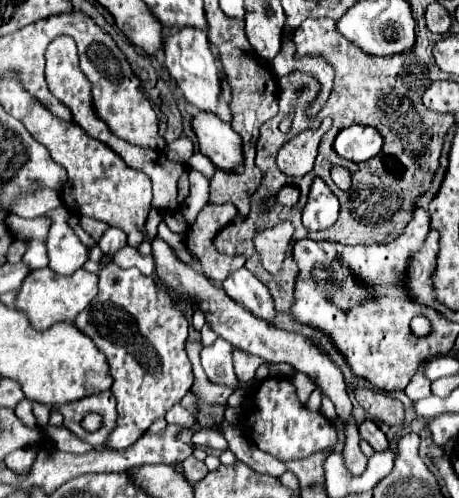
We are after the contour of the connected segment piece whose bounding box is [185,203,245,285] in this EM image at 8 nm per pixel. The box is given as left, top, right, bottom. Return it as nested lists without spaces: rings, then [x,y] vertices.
[[[207,203],[197,215],[197,221],[185,233],[185,247],[197,259],[199,271],[215,285],[221,285],[225,275],[237,267],[243,267],[245,261],[241,255],[225,257],[213,245],[215,235],[235,219],[237,219],[235,205]]]

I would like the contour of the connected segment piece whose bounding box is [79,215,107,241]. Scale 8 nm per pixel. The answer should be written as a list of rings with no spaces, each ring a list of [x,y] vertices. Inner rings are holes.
[[[79,217],[79,225],[83,227],[83,231],[85,233],[89,233],[95,241],[99,241],[101,239],[101,235],[103,235],[103,231],[107,231],[107,225],[103,223],[103,221],[97,221],[97,219],[91,219],[91,217]]]

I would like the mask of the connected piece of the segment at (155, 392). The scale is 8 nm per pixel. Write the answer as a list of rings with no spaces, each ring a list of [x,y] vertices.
[[[109,263],[99,273],[99,295],[83,313],[79,313],[75,325],[85,335],[89,335],[95,341],[95,345],[107,355],[111,373],[115,377],[111,391],[117,397],[119,417],[117,417],[117,427],[107,439],[107,449],[127,449],[149,429],[149,425],[155,419],[163,417],[171,405],[179,403],[193,385],[191,363],[185,353],[185,341],[189,329],[185,303],[175,291],[169,291],[167,287],[159,285],[153,275],[143,275],[135,267],[121,269],[117,263]]]

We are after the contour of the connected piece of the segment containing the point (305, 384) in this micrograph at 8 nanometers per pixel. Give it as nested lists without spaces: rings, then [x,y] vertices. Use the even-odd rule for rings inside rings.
[[[293,373],[293,375],[291,375],[291,381],[293,381],[295,387],[297,387],[297,397],[301,399],[301,401],[307,401],[309,395],[311,395],[311,391],[315,389],[315,383],[311,381],[311,377],[307,377],[305,373]]]

